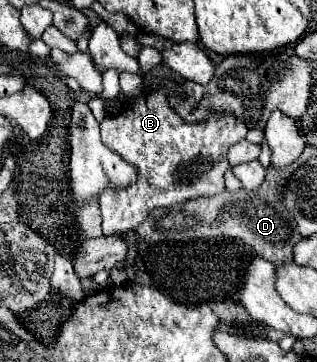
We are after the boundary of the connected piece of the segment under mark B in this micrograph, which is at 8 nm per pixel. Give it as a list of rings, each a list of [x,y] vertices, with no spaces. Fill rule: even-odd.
[[[161,84],[159,90],[151,94],[139,94],[137,98],[131,98],[127,102],[127,114],[117,114],[117,116],[107,116],[101,122],[101,140],[105,146],[115,150],[121,158],[131,162],[133,166],[139,168],[139,178],[133,186],[127,190],[105,190],[101,194],[101,216],[103,216],[103,236],[123,236],[135,226],[139,226],[147,212],[151,208],[169,208],[175,204],[181,204],[189,198],[199,198],[199,196],[213,196],[225,190],[223,184],[223,174],[231,168],[227,160],[229,146],[235,142],[243,140],[247,134],[245,122],[241,122],[235,114],[225,114],[225,112],[209,112],[209,116],[201,122],[185,122],[171,106],[169,106],[169,94],[165,84]]]

